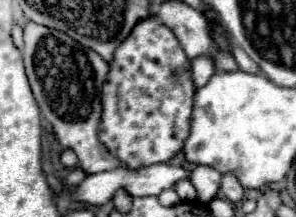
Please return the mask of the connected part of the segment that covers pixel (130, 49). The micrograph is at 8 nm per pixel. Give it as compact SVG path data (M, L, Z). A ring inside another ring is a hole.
M147 16L135 24L131 34L119 44L113 60L109 62L109 72L101 88L103 112L99 124L99 140L105 144L111 156L123 162L123 168L127 170L169 162L183 150L183 144L191 132L193 96L195 84L191 78L191 60L183 52L173 30L159 22L157 16Z

